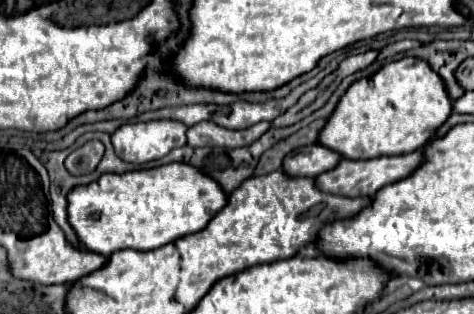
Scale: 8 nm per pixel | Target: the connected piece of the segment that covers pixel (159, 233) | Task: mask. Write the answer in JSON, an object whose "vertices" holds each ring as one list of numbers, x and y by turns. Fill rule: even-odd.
{"vertices":[[168,163,124,175,106,173,68,193,68,223,86,251,104,257,120,249,152,251,178,237,196,233,226,205,220,185,186,163]]}

